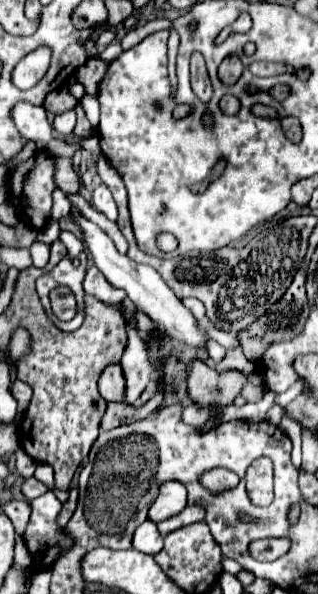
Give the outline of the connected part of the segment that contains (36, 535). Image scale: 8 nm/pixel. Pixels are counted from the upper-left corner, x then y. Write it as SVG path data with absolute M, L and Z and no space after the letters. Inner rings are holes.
M45 493L31 501L33 513L25 531L25 545L33 559L33 571L51 567L59 551L71 545L71 539L55 525L55 519L61 511L61 503L55 493Z

